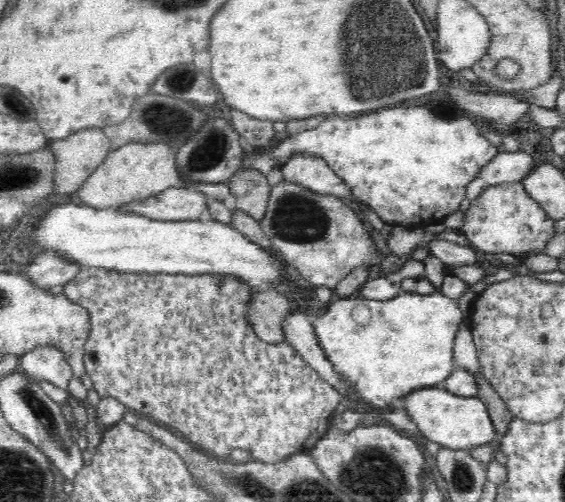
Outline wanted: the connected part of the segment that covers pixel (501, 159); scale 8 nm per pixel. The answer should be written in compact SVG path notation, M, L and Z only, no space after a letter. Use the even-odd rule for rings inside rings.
M501 152L483 166L483 169L467 184L466 197L475 200L482 195L486 188L499 183L519 182L540 161L536 161L528 153Z

